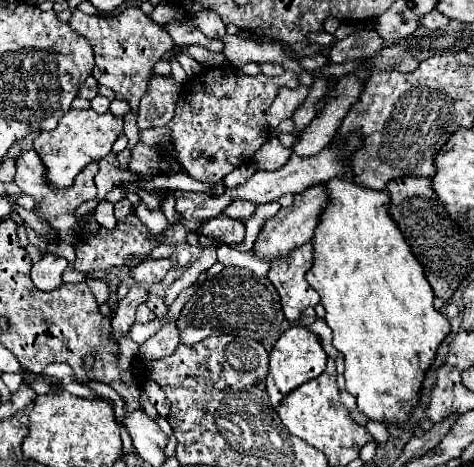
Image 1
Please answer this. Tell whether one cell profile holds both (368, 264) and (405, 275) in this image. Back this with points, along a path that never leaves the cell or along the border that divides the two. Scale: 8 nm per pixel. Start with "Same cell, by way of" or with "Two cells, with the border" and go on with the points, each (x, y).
Same cell, by way of (386, 262)

